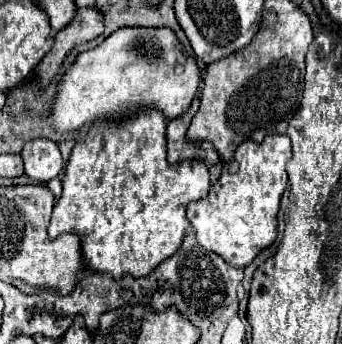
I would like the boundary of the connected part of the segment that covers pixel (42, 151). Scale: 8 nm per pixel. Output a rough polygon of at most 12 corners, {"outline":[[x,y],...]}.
{"outline":[[28,141],[20,157],[24,173],[48,183],[64,169],[58,145]]}

